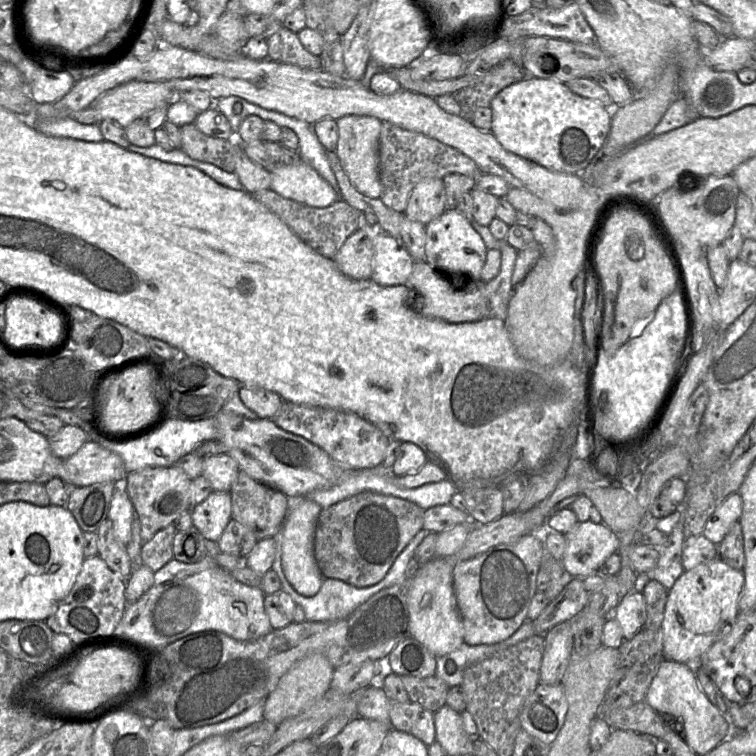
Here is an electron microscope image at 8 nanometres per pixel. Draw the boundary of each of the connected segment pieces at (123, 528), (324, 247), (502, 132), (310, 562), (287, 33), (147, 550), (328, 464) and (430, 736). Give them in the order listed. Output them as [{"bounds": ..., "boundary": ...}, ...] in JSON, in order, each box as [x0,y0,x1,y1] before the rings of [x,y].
[{"bounds":[107,480,134,545],"boundary":[[[118,480],[115,482],[107,519],[112,522],[115,538],[123,545],[130,541],[134,516],[134,507],[126,490],[126,480]]]},{"bounds":[250,189,359,258],"boundary":[[[271,189],[250,193],[256,201],[277,215],[302,241],[326,258],[336,255],[346,239],[358,229],[359,211],[338,199],[328,207],[317,208],[282,197]]]},{"bounds":[491,76,611,174],"boundary":[[[528,76],[491,100],[491,132],[508,151],[559,172],[580,174],[597,158],[611,127],[605,105],[573,93],[566,83]]]},{"bounds":[281,497,324,597],"boundary":[[[306,497],[303,502],[289,510],[281,528],[281,561],[284,575],[293,588],[306,597],[317,594],[324,580],[314,556],[314,534],[321,511],[319,504]]]},{"bounds":[266,27,322,70],"boundary":[[[282,27],[266,40],[268,59],[310,70],[322,69],[321,57],[308,52],[299,41],[297,33]]]},{"bounds":[141,523,177,572],"boundary":[[[173,523],[159,530],[152,539],[143,543],[141,564],[156,572],[173,559],[173,539],[177,530]]]},{"bounds":[214,410,347,497],"boundary":[[[222,410],[214,418],[218,439],[225,445],[227,454],[235,459],[240,471],[281,491],[287,497],[306,496],[315,490],[334,485],[347,472],[323,449],[301,436],[283,430],[272,419],[249,420]]]},{"bounds":[390,700,436,746],"boundary":[[[390,700],[390,727],[392,729],[412,734],[427,746],[436,741],[434,714],[435,713],[425,709],[418,703],[412,702],[411,700],[404,703]]]}]

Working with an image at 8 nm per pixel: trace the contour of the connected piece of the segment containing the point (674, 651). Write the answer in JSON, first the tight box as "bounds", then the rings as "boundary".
{"bounds":[661,557,743,663],"boundary":[[[719,557],[685,570],[668,590],[661,625],[664,660],[686,663],[700,658],[721,639],[739,614],[739,597],[743,586],[743,572],[731,568]]]}

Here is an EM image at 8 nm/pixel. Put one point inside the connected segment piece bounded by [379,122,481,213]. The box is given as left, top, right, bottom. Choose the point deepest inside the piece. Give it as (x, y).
(406, 157)

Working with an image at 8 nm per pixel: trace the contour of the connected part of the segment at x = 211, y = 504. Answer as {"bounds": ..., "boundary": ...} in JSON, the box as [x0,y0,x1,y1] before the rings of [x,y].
{"bounds":[190,491,232,542],"boundary":[[[213,491],[190,510],[193,526],[208,541],[217,542],[232,518],[230,492]]]}

